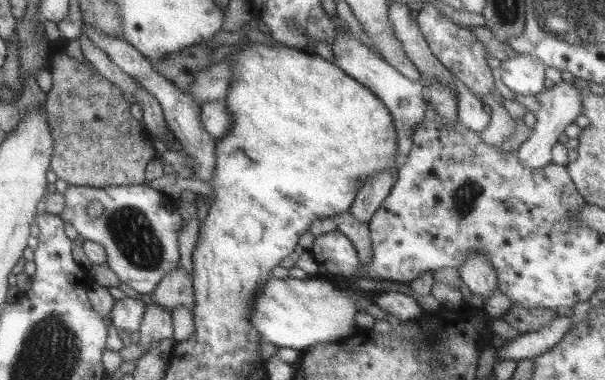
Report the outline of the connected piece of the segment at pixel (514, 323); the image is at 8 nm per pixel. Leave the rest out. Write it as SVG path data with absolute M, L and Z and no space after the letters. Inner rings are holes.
M511 301L510 308L499 319L503 319L523 335L547 327L556 316L556 311L533 307L525 309L522 305Z

